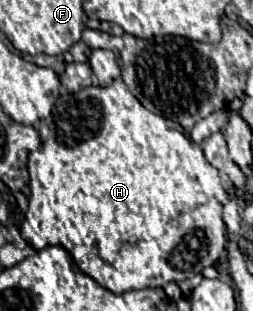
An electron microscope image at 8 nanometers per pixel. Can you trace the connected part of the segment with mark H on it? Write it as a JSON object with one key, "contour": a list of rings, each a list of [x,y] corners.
{"contour":[[[121,78],[105,88],[89,86],[79,90],[77,94],[63,94],[57,100],[51,116],[39,122],[39,136],[41,136],[41,148],[29,156],[31,196],[29,196],[29,210],[20,228],[22,237],[35,252],[47,246],[63,246],[73,256],[75,264],[81,268],[83,274],[91,276],[97,284],[105,286],[107,290],[115,294],[123,294],[123,292],[139,290],[139,288],[165,286],[167,282],[179,282],[179,280],[191,278],[199,274],[205,266],[213,266],[217,258],[223,254],[227,238],[225,238],[225,224],[221,220],[221,208],[223,208],[223,202],[225,202],[223,196],[227,196],[227,190],[221,186],[219,172],[209,162],[205,162],[203,150],[191,142],[191,138],[183,132],[183,128],[177,122],[171,122],[143,108],[141,102],[129,92],[129,88],[125,86]]]}

